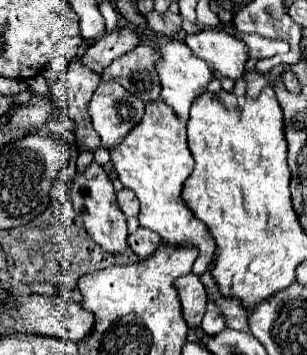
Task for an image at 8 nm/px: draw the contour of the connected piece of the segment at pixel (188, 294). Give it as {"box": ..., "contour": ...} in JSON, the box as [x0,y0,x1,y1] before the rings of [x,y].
{"box":[173,274,207,328],"contour":[[[187,274],[181,276],[173,282],[181,306],[183,306],[183,318],[187,322],[189,328],[197,328],[201,324],[201,318],[205,314],[205,306],[207,306],[207,290],[201,284],[199,276],[195,274]]]}

